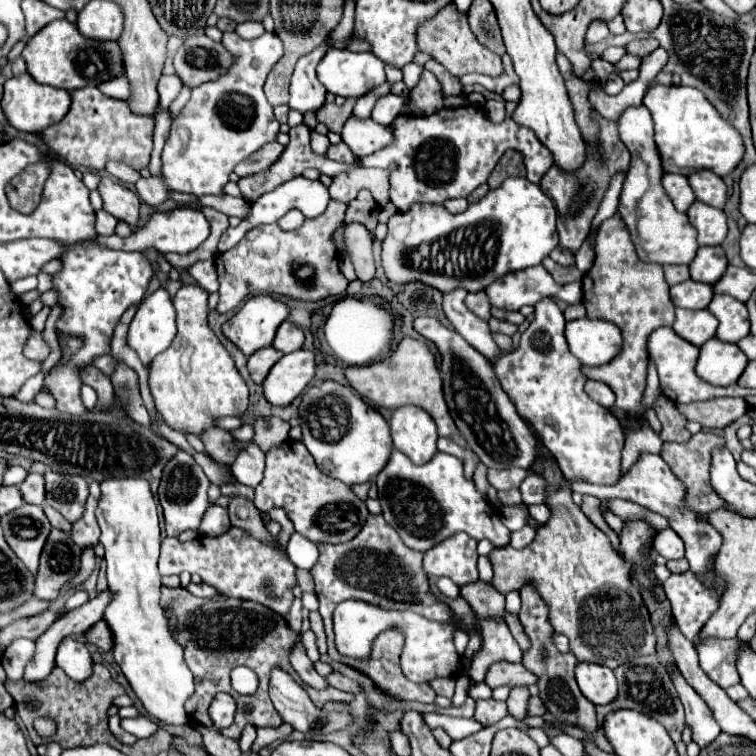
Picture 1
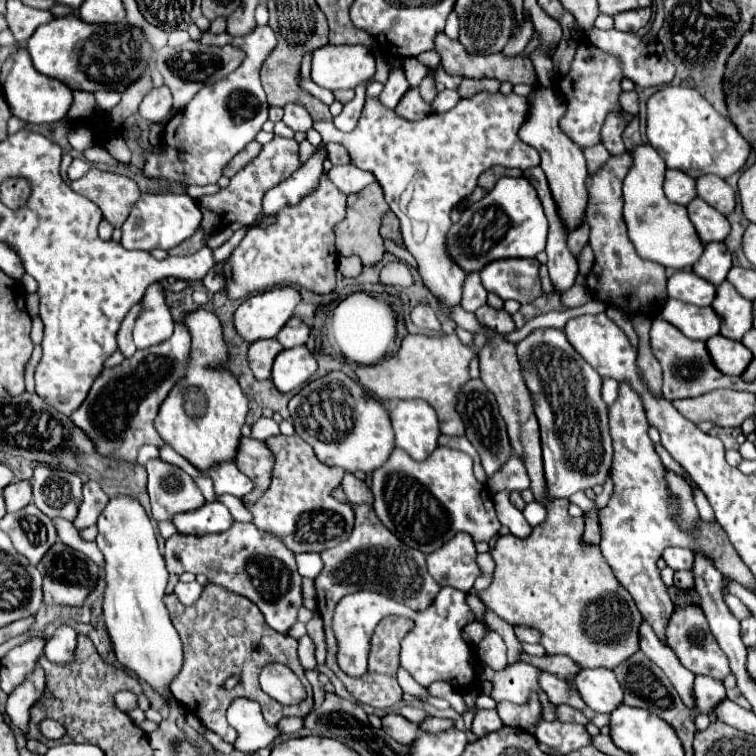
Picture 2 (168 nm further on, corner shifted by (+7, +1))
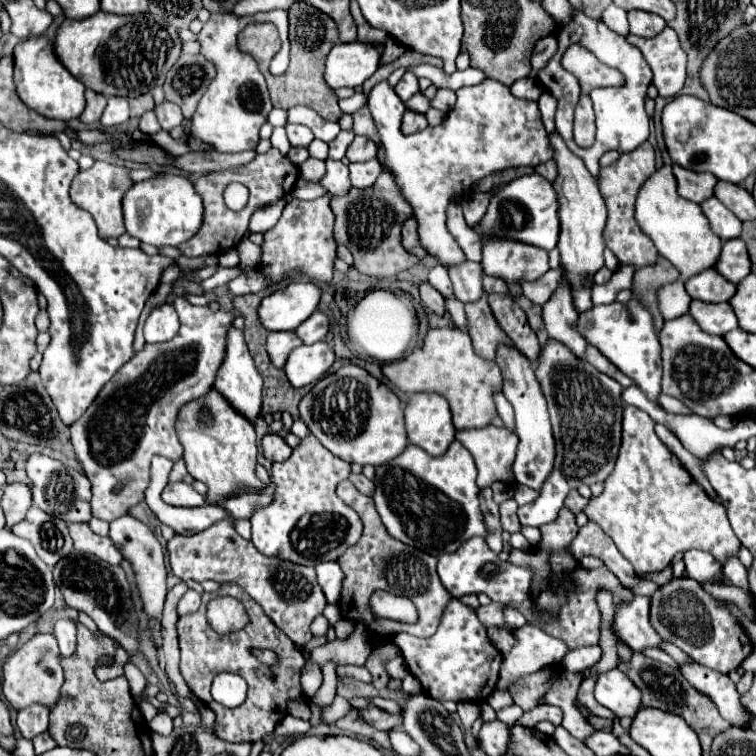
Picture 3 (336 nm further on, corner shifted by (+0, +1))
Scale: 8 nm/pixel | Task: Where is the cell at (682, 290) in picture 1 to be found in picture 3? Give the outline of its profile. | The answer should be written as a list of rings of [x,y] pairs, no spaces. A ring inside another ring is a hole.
[[[715,269],[701,271],[685,281],[685,289],[691,299],[699,299],[705,303],[723,303],[723,301],[707,301],[707,299],[731,299],[735,293],[735,285],[725,281]]]

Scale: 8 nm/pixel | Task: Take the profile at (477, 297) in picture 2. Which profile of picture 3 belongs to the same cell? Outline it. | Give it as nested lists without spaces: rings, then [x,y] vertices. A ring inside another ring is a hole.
[[[477,261],[461,263],[461,267],[451,267],[449,277],[453,281],[455,297],[461,303],[475,303],[483,297],[483,267]]]

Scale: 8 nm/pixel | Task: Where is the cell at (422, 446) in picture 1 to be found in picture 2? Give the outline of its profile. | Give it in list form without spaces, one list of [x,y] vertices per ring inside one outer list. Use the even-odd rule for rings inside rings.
[[[424,399],[398,401],[390,411],[390,419],[396,433],[396,447],[404,449],[412,459],[424,461],[438,447],[438,417],[434,407]]]

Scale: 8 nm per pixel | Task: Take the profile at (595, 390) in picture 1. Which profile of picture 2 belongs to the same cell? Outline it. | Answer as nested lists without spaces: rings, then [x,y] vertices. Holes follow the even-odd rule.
[[[604,379],[604,383],[602,383],[602,397],[604,397],[604,401],[608,405],[612,405],[616,401],[616,397],[618,397],[618,385],[620,383],[616,383],[614,379]]]

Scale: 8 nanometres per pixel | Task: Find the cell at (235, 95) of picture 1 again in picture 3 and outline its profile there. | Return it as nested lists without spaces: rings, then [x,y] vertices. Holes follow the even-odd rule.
[[[273,9],[249,17],[235,17],[233,13],[211,15],[211,19],[203,25],[201,33],[197,35],[201,53],[211,55],[211,61],[217,65],[217,77],[199,101],[199,107],[193,115],[191,135],[221,153],[239,153],[245,149],[255,149],[259,143],[259,129],[267,123],[267,115],[273,109],[265,77],[257,69],[255,59],[237,47],[237,33],[241,33],[241,29],[253,23],[273,23],[279,29],[279,35],[283,39],[283,61],[289,61],[285,9]]]

